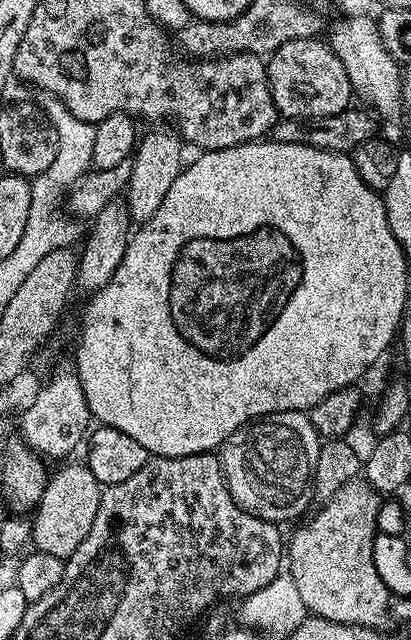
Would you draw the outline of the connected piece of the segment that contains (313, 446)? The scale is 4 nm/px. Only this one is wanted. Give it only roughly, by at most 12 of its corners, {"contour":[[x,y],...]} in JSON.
{"contour":[[310,413],[263,414],[217,457],[242,510],[312,509],[321,435]]}

